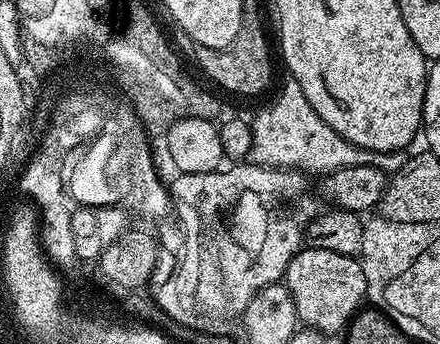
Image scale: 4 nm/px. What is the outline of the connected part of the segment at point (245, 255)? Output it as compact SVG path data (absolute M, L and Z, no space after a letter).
M256 165L230 167L233 167L230 171L218 169L202 175L178 174L173 187L171 185L172 198L182 199L189 206L187 208L198 213L199 223L205 223L205 267L201 267L201 275L225 275L225 279L201 279L201 303L209 303L209 307L213 307L213 311L221 311L221 315L245 311L259 289L284 280L288 263L306 242L309 222L319 213L318 192L315 187L313 192L306 172Z

